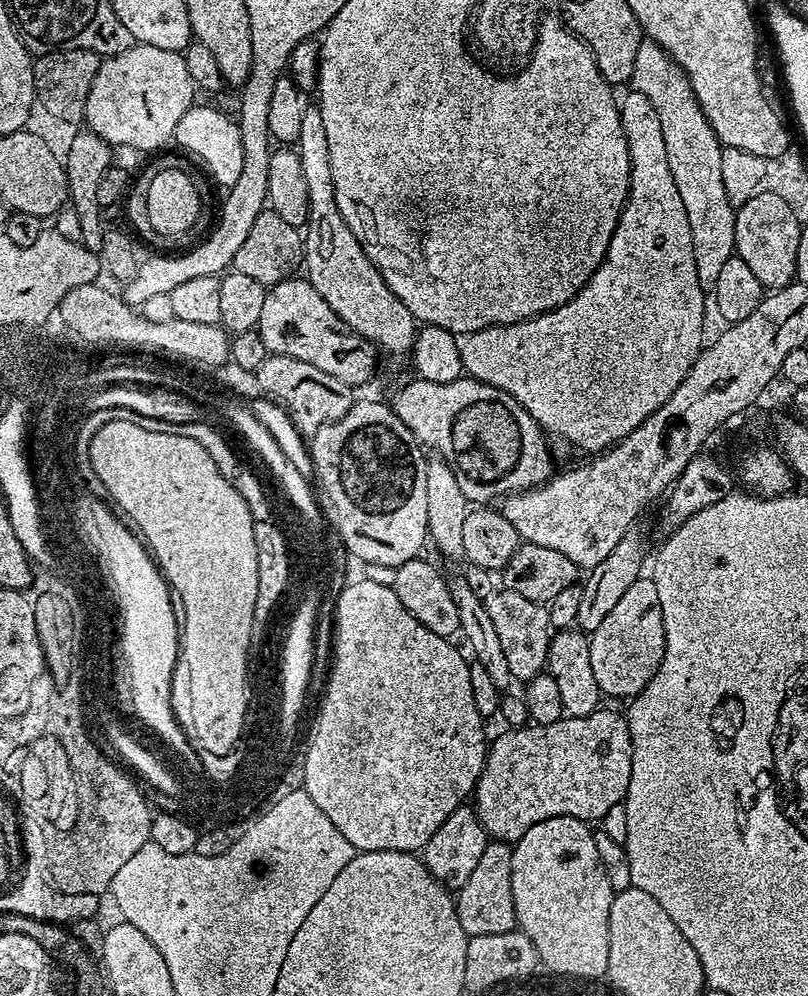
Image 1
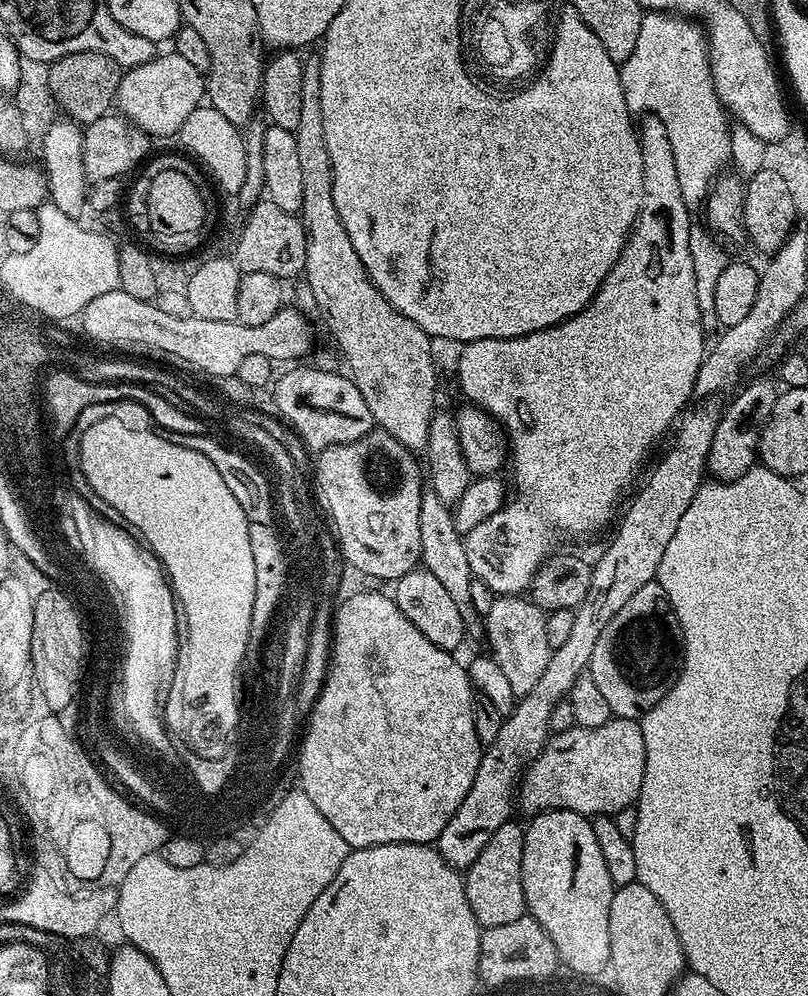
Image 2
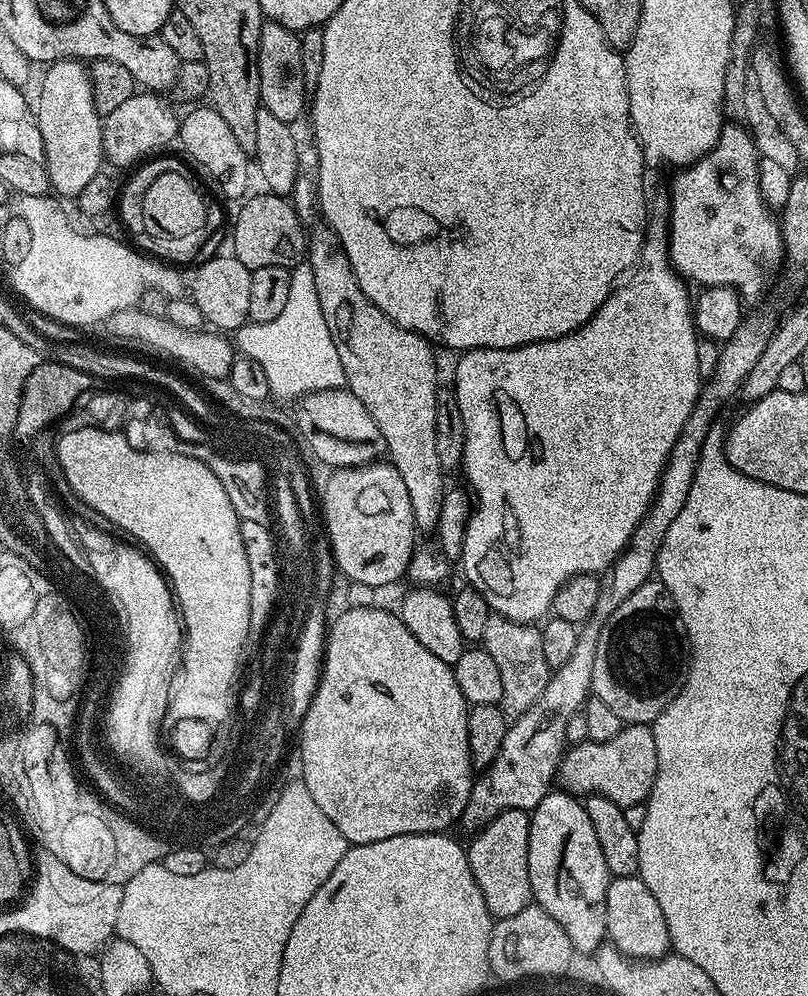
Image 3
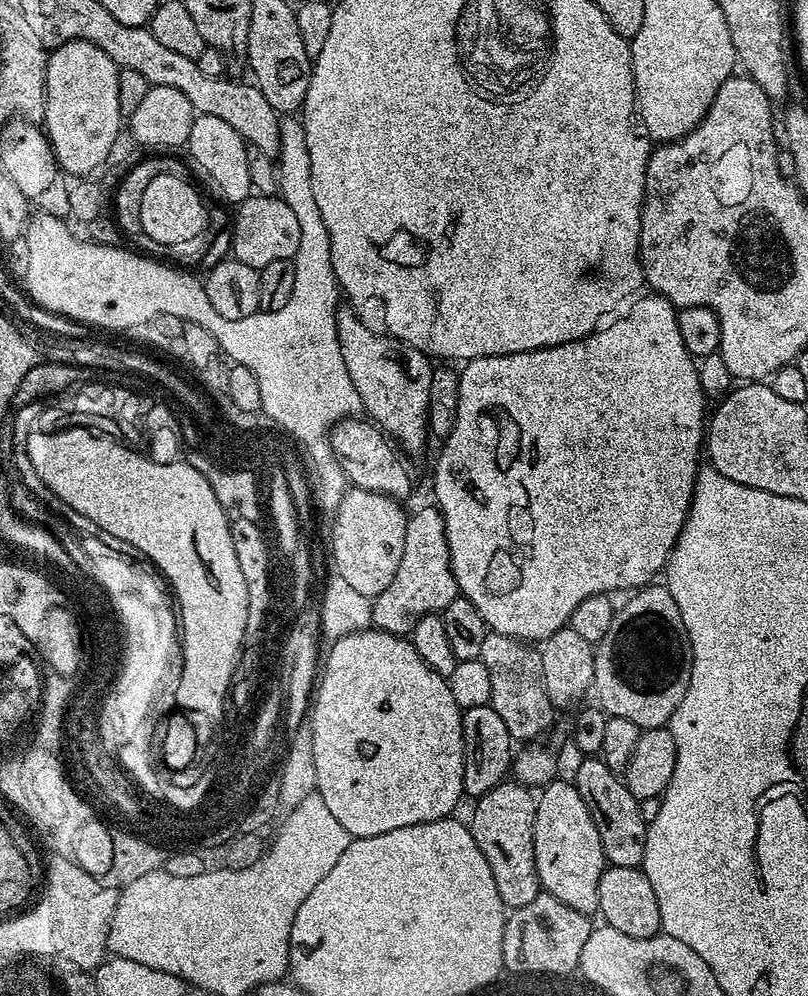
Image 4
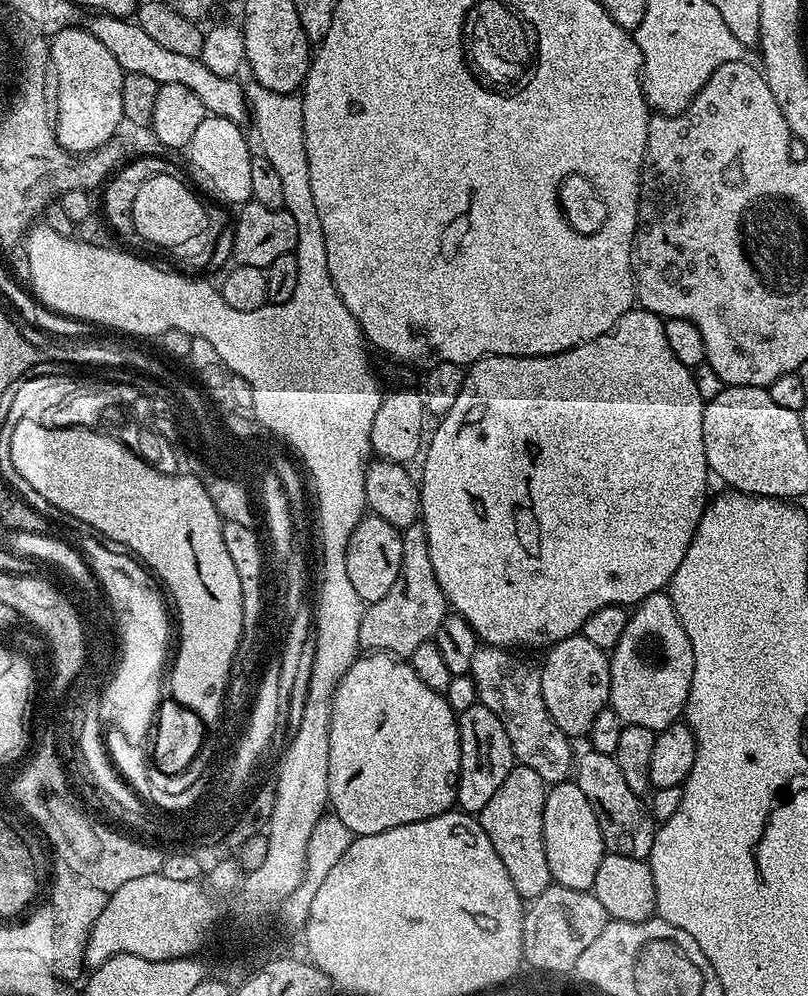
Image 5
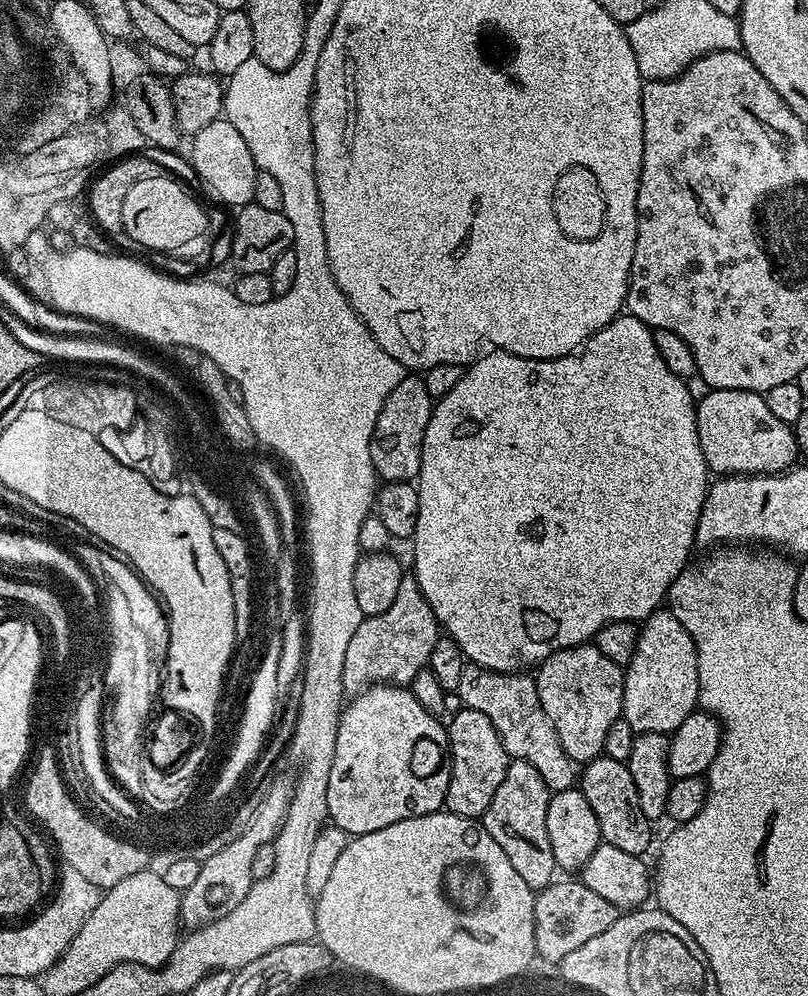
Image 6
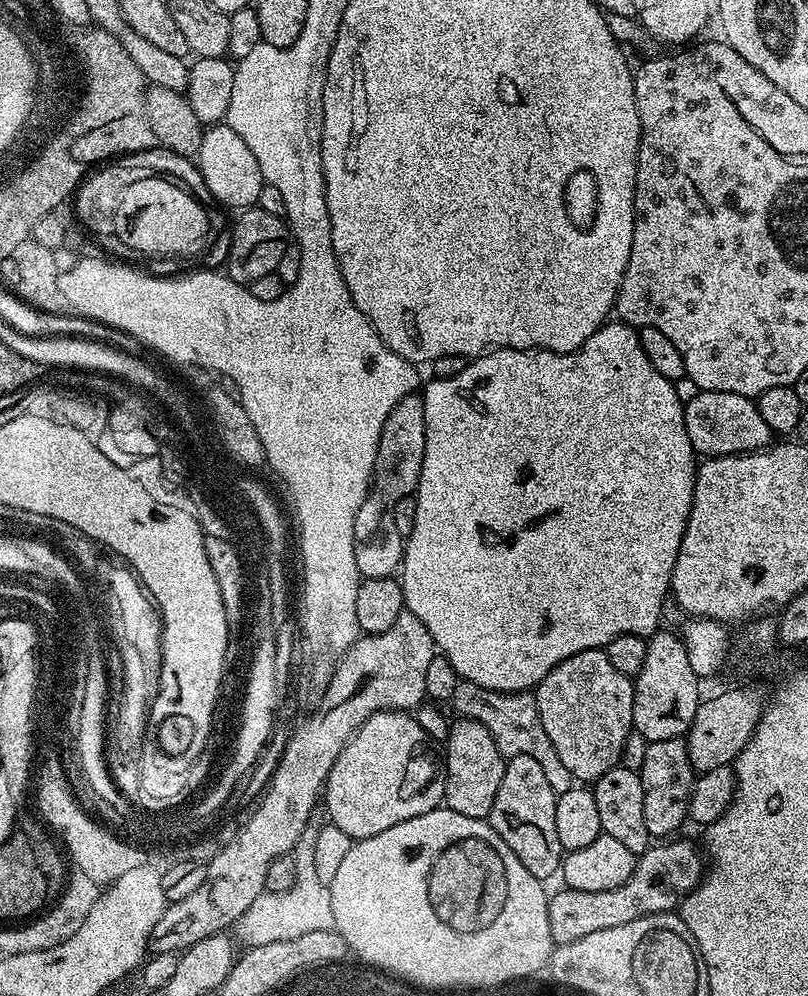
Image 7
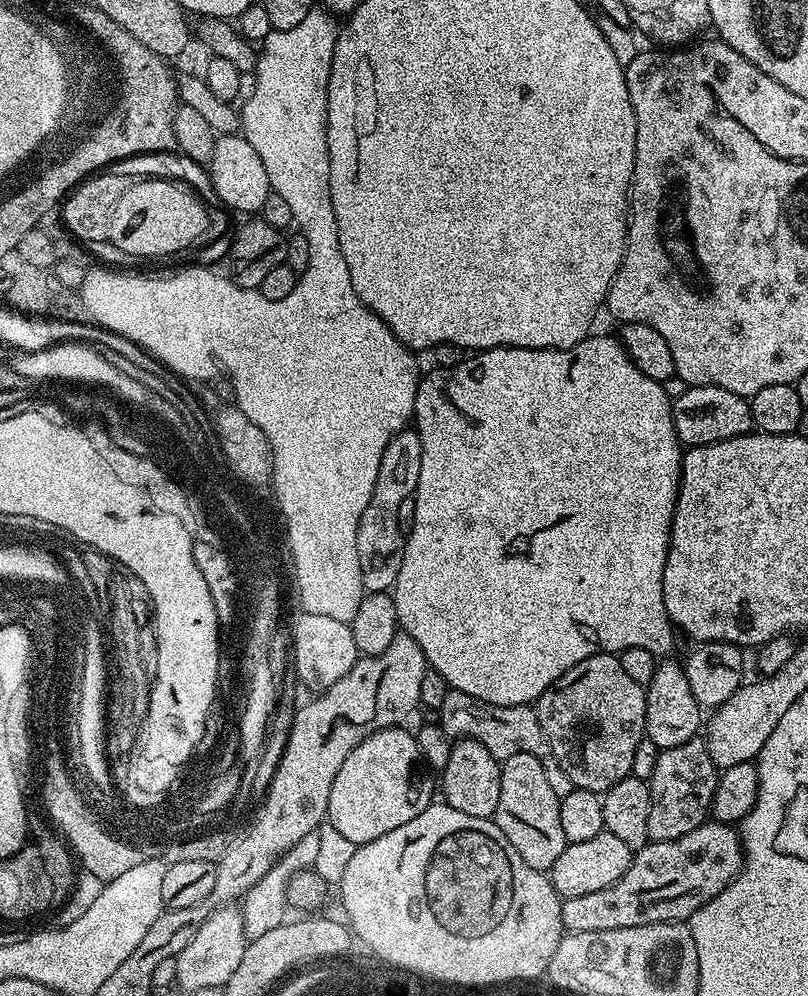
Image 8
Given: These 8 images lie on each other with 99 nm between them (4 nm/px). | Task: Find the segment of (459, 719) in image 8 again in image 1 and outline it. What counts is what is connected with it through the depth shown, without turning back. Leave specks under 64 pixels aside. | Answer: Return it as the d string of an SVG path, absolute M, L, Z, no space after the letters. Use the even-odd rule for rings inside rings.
M507 590L493 591L486 603L494 630L498 630L498 639L502 641L502 650L506 650L506 663L510 666L513 681L527 682L541 675L548 662L548 647L554 635L547 607Z

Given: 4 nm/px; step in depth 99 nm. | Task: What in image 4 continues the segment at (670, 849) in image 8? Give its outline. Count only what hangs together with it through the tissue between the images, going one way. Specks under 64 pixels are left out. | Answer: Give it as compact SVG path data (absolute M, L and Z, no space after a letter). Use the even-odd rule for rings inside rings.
M541 891L534 902L507 913L512 923L508 925L505 936L504 952L507 952L508 964L518 969L551 969L564 972L575 964L576 958L582 958L582 946L590 938L594 924L583 912L558 902L549 892Z

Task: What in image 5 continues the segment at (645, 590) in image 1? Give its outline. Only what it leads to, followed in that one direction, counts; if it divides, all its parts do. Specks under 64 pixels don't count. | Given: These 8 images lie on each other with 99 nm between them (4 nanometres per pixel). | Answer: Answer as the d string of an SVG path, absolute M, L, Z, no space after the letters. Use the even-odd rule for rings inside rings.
M667 591L655 592L631 609L622 638L610 650L610 694L608 704L625 724L646 726L646 730L661 733L677 723L684 715L684 707L694 678L694 650L682 622L674 610L674 602Z

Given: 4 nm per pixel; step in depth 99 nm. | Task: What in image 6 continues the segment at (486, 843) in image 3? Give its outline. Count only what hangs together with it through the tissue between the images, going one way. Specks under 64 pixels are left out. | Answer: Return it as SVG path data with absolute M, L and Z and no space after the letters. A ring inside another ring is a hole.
M512 760L506 770L506 778L502 778L502 786L498 786L490 806L484 811L482 817L484 829L488 831L490 838L494 838L494 842L498 842L498 846L502 846L502 850L506 854L506 858L510 858L514 870L518 870L519 876L526 881L526 886L530 886L533 890L539 890L545 888L547 884L551 884L558 872L554 862L554 850L550 850L550 834L546 834L546 810L549 795L546 782L542 782L542 774L538 774L538 770L534 770L534 766L530 766L530 762Z

